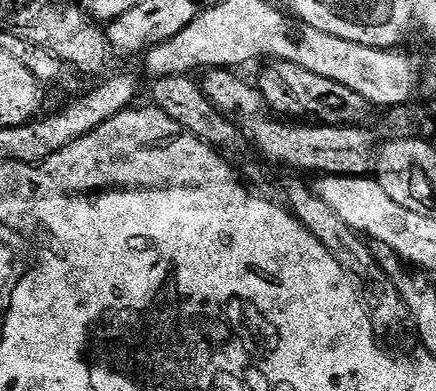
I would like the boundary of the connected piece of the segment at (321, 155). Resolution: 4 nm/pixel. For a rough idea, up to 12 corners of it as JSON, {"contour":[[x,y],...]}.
{"contour":[[212,68],[204,94],[289,171],[359,178],[378,158],[362,126],[281,120],[239,73]]}

